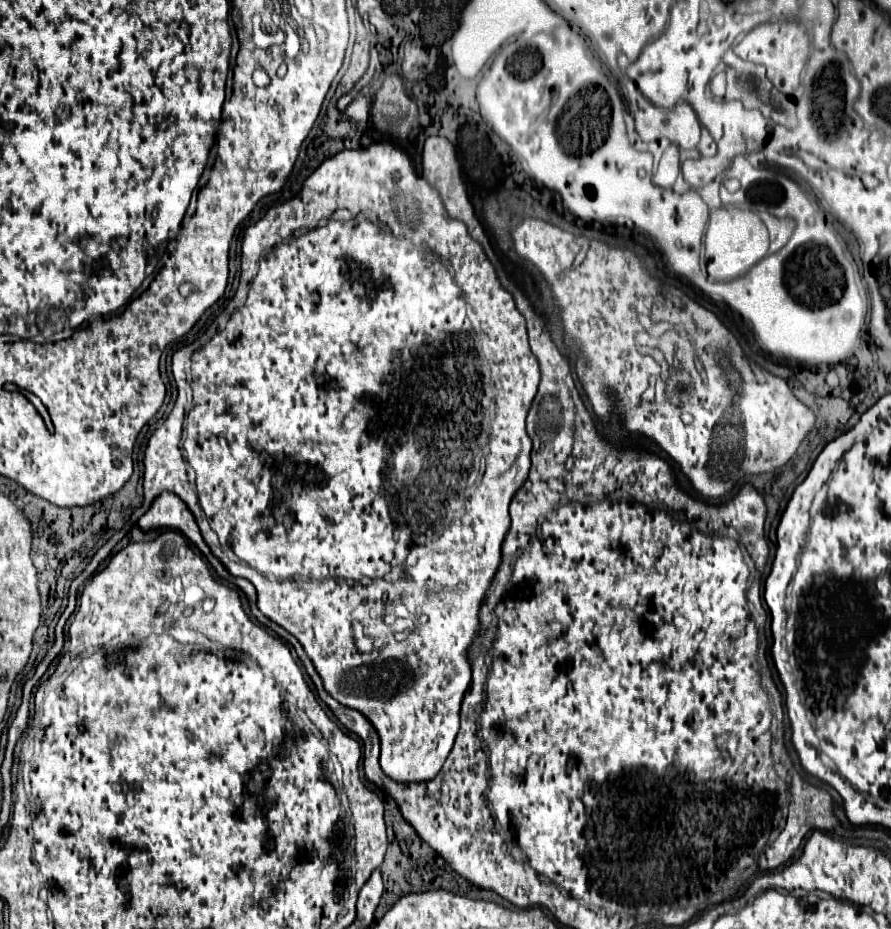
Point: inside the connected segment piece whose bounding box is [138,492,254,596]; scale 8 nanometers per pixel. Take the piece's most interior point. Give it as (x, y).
(167, 511)

